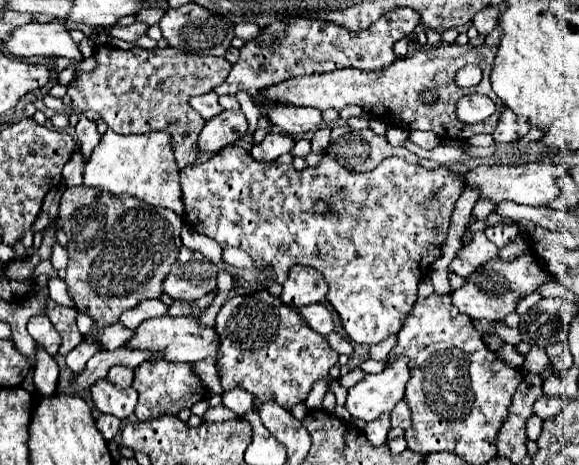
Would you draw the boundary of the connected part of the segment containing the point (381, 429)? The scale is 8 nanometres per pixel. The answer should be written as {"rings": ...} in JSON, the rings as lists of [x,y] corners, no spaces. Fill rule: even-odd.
{"rings":[[[384,413],[384,417],[370,421],[364,427],[364,435],[372,445],[384,445],[388,431],[390,431],[390,413]]]}

